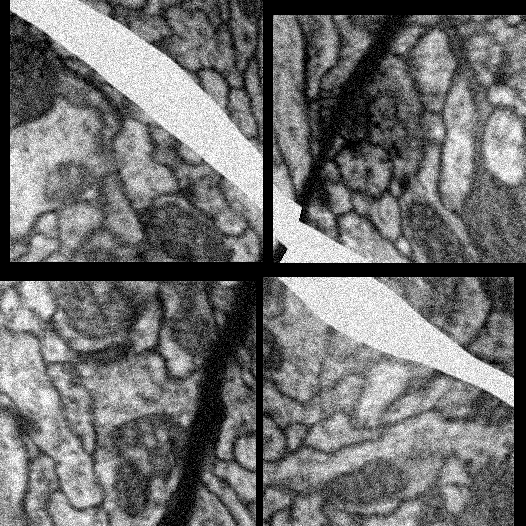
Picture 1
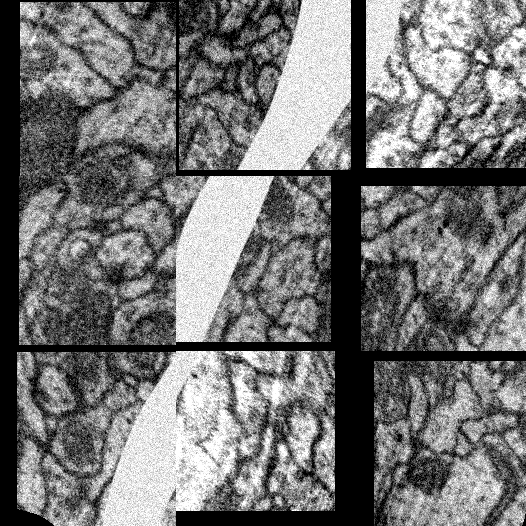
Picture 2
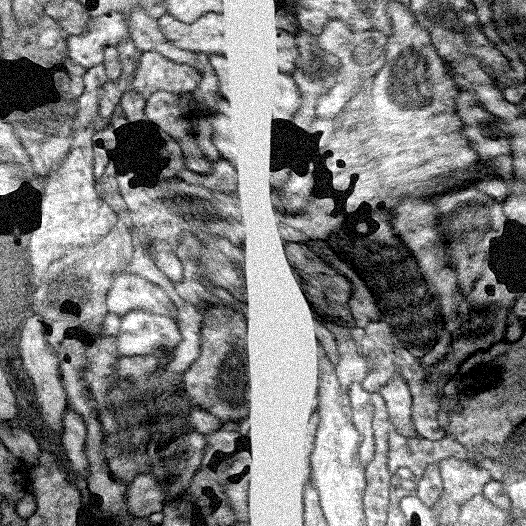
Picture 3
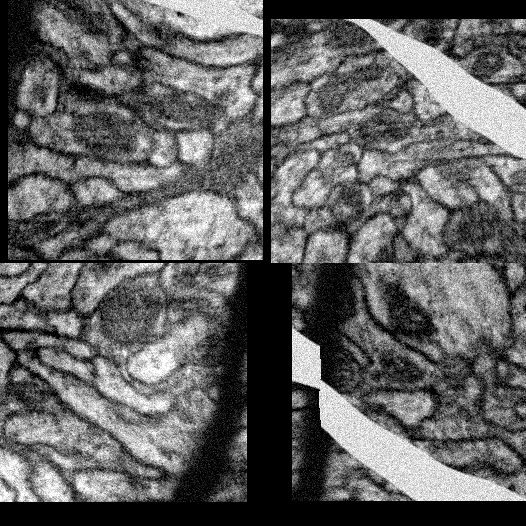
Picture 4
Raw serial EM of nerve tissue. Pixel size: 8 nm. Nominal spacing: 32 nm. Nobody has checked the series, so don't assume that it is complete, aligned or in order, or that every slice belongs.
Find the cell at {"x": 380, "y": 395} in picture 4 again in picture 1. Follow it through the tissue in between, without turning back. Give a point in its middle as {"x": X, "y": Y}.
{"x": 216, "y": 92}

